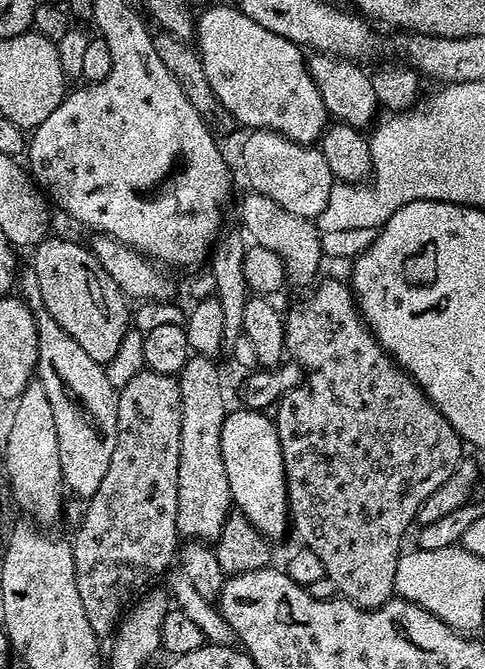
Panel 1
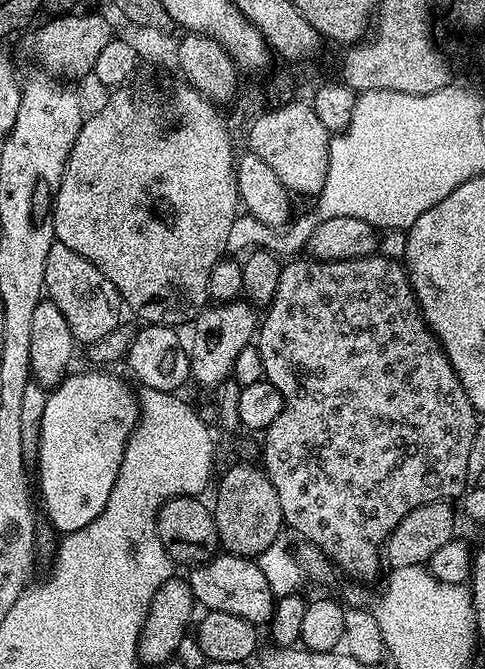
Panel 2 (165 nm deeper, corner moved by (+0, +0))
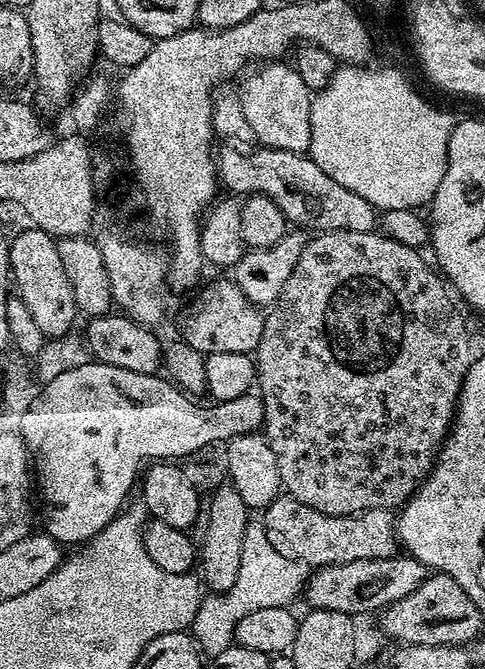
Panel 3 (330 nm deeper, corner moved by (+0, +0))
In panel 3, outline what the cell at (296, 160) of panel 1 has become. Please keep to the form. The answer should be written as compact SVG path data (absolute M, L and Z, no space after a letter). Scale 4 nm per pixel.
M276 62L273 63L271 66L261 67L259 70L256 70L261 70L261 72L254 73L253 76L245 82L244 89L239 89L238 95L240 101L242 102L242 114L246 114L246 122L250 122L250 126L254 130L254 134L256 135L257 141L259 141L259 143L263 145L263 147L277 148L278 150L286 150L287 152L298 152L304 154L307 153L312 146L312 131L310 130L310 110L312 109L313 97L308 91L306 82L302 82L302 78L298 75L298 73L296 73L295 67L293 67L291 63L284 63L288 62Z

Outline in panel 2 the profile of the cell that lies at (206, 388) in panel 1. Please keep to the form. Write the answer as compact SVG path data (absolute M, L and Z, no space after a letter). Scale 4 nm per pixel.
M247 299L216 302L204 309L190 328L190 355L192 357L191 379L197 380L204 388L219 389L223 382L231 377L234 370L234 358L242 354L247 344L253 343L258 332L258 312Z

